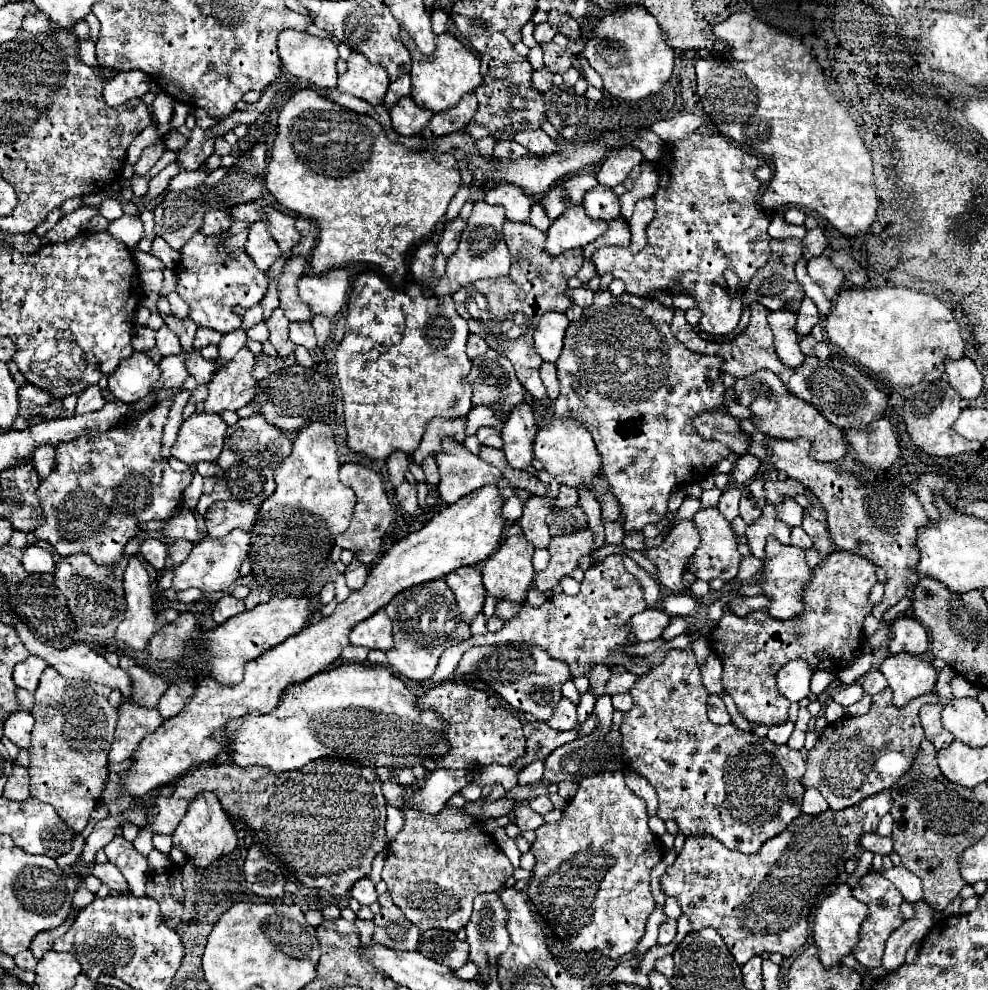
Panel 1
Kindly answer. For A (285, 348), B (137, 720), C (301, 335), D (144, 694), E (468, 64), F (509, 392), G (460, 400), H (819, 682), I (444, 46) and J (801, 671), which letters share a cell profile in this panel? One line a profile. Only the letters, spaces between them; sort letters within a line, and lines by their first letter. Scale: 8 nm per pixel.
A
B
C
D
E I
F
G
H
J

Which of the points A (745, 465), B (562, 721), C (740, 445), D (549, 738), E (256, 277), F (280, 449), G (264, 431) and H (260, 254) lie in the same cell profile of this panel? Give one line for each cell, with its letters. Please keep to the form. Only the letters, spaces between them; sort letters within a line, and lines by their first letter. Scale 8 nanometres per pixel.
A
B
C
D
E
F G
H

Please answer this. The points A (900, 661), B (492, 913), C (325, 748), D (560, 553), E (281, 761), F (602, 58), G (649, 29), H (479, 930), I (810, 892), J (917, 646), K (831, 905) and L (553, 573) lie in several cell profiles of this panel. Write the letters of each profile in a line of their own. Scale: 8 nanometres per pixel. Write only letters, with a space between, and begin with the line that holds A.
A
B H
C E
D L
F G
I
J
K

